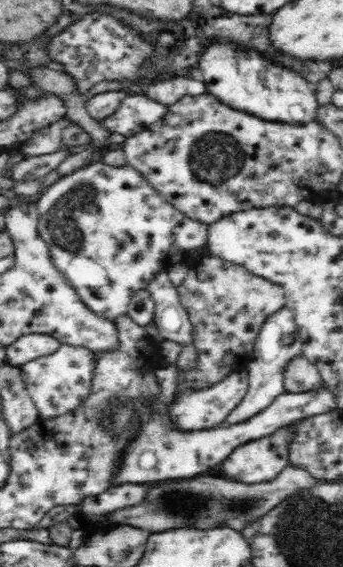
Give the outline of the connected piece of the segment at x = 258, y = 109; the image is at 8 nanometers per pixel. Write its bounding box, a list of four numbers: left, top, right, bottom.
[198,45,320,125]

